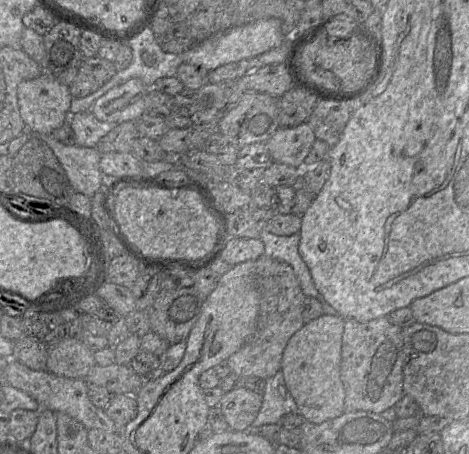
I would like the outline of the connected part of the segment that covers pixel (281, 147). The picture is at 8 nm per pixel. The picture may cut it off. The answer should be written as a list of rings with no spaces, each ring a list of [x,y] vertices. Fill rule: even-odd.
[[[306,121],[293,127],[279,127],[266,145],[273,161],[303,169],[315,140],[316,135]]]

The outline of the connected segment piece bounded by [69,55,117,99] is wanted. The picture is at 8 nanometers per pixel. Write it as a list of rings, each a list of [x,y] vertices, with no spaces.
[[[98,55],[84,58],[78,73],[69,86],[72,98],[84,98],[97,91],[117,73],[113,62]]]

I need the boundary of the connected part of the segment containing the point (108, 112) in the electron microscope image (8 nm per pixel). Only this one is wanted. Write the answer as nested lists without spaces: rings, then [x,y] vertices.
[[[131,78],[111,88],[93,104],[91,112],[103,122],[120,124],[136,121],[146,112],[148,88],[140,79]]]

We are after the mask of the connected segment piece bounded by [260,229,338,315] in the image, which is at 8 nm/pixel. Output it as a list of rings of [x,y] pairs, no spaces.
[[[262,229],[260,239],[264,243],[264,255],[287,262],[292,266],[305,296],[318,299],[325,315],[338,315],[314,285],[310,270],[299,253],[299,233],[276,235],[268,229]]]

